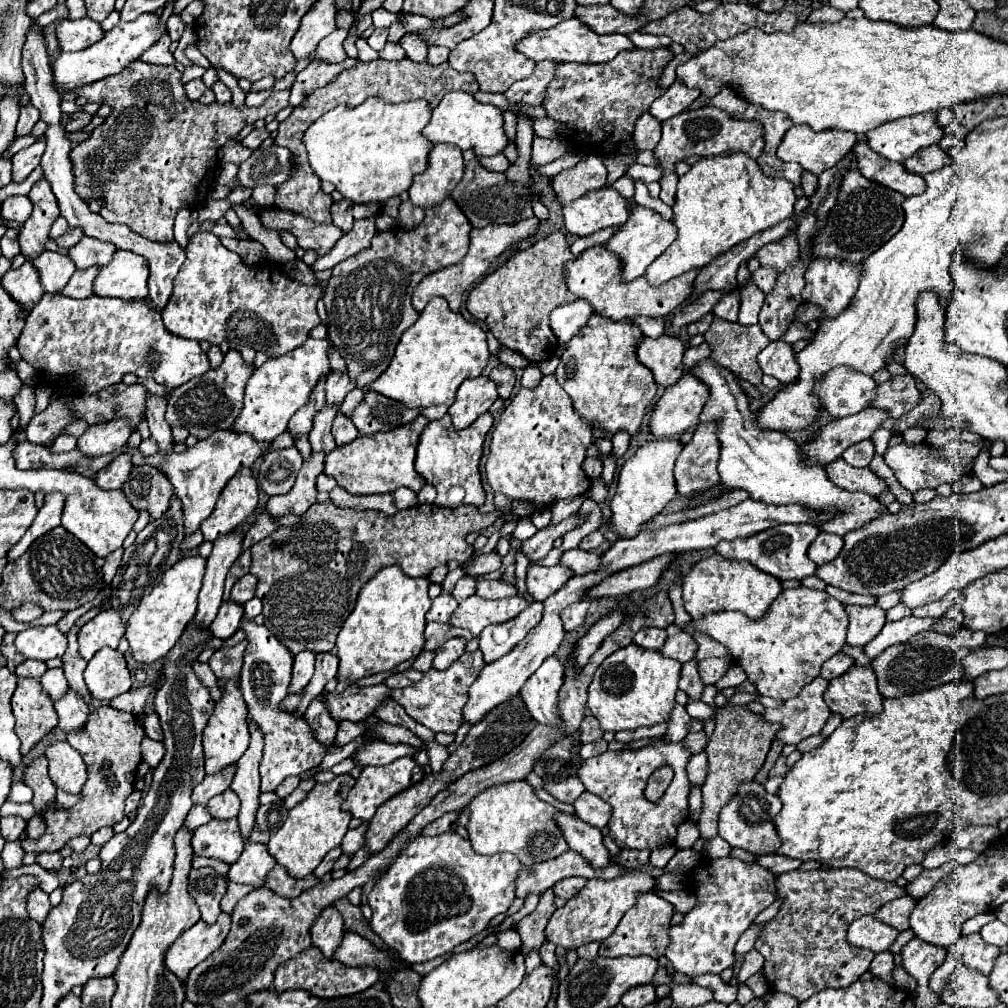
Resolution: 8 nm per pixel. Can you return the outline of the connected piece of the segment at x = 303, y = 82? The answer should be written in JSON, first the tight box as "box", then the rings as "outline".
{"box":[290,58,359,107],"outline":[[[348,58],[338,64],[312,59],[310,65],[296,75],[296,81],[290,89],[290,107],[298,107],[310,93],[314,93],[316,89],[332,83],[334,77],[340,75],[340,71],[356,67],[358,62],[359,59],[355,58]]]}

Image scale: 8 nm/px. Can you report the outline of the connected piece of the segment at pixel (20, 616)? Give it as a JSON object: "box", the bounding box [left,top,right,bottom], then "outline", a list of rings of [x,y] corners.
{"box":[8,603,44,623],"outline":[[[24,603],[24,605],[20,605],[20,607],[12,609],[12,611],[8,611],[8,613],[12,615],[12,619],[14,619],[14,621],[28,623],[28,621],[32,621],[32,619],[40,617],[40,615],[44,613],[44,609],[42,609],[40,605],[34,605],[34,603]]]}

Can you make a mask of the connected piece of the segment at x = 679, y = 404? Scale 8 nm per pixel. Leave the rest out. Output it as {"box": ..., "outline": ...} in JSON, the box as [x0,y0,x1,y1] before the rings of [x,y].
{"box":[650,373,710,439],"outline":[[[684,373],[676,385],[668,385],[660,397],[652,419],[650,431],[656,439],[672,437],[688,431],[700,423],[700,413],[710,397],[710,389],[692,373]]]}

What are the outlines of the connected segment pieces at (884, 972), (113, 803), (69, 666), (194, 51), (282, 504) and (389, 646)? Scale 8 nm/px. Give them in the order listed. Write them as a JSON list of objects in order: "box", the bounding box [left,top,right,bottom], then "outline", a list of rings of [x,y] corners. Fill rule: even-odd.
[{"box":[870,951,894,983],"outline":[[[882,951],[882,953],[878,953],[878,955],[872,959],[870,971],[872,971],[876,977],[882,977],[882,979],[888,981],[888,983],[894,983],[894,979],[892,979],[892,967],[894,967],[894,955],[892,955],[890,951]]]},{"box":[22,707,144,851],"outline":[[[98,707],[90,713],[86,727],[80,733],[70,733],[68,743],[82,755],[82,759],[88,765],[88,779],[84,783],[82,795],[84,799],[64,809],[62,805],[52,805],[44,811],[46,819],[46,833],[40,837],[40,841],[24,839],[22,847],[24,851],[60,851],[64,843],[70,837],[86,835],[92,837],[102,827],[112,827],[124,817],[124,801],[134,791],[134,777],[136,767],[142,761],[140,755],[140,739],[144,731],[138,725],[138,719],[130,713],[120,713],[112,707]]]},{"box":[62,627,92,705],"outline":[[[72,627],[72,629],[68,631],[68,643],[70,643],[70,645],[68,645],[68,649],[66,649],[64,657],[62,657],[62,661],[64,661],[62,669],[64,669],[64,675],[66,675],[66,679],[68,679],[70,689],[76,691],[76,693],[80,693],[80,695],[84,697],[84,701],[90,705],[90,703],[92,703],[92,695],[88,695],[86,683],[84,683],[84,679],[82,679],[86,661],[78,657],[78,641],[76,641],[76,635],[78,635],[78,629]]]},{"box":[184,43,210,67],"outline":[[[190,43],[186,49],[184,49],[184,55],[194,63],[194,65],[200,65],[200,67],[210,67],[210,61],[198,51],[198,47],[196,47],[196,43]]]},{"box":[266,453,324,519],"outline":[[[312,453],[312,457],[308,461],[304,461],[298,477],[296,477],[296,483],[294,487],[286,493],[286,495],[274,495],[268,499],[268,505],[266,505],[266,511],[274,517],[274,519],[280,519],[284,515],[304,515],[308,511],[308,507],[312,503],[316,503],[316,477],[322,473],[324,469],[324,453]]]},{"box":[338,565,430,681],"outline":[[[398,565],[380,569],[358,595],[356,607],[338,633],[338,681],[356,681],[382,671],[392,671],[400,663],[418,655],[424,649],[426,611],[430,609],[428,597],[430,581],[426,577],[412,579],[402,573]]]}]

